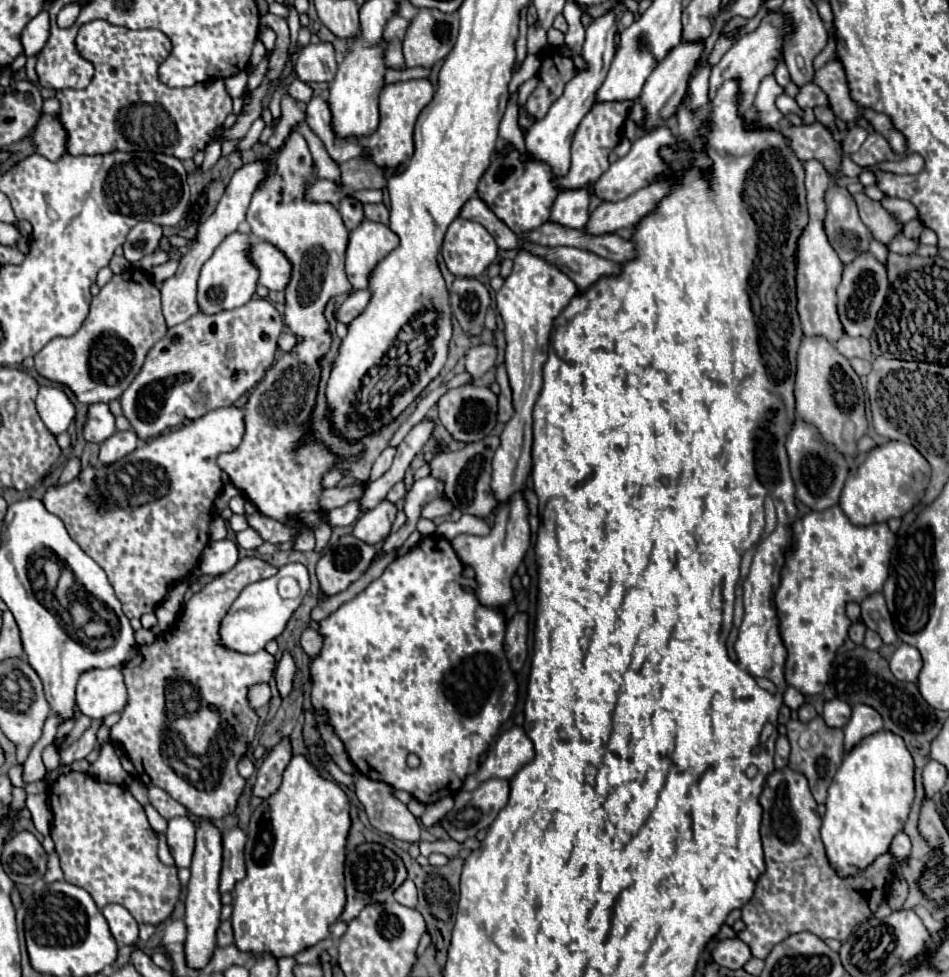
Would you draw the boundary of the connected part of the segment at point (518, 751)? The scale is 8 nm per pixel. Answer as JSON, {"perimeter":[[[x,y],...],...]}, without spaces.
{"perimeter":[[[514,726],[498,738],[494,746],[494,758],[486,756],[480,770],[467,776],[462,789],[471,792],[488,778],[510,780],[520,770],[520,766],[532,762],[534,756],[536,756],[534,746],[526,736],[524,728]]]}

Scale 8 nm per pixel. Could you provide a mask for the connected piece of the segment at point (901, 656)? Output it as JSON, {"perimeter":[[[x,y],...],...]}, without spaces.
{"perimeter":[[[900,644],[889,661],[892,674],[902,682],[916,682],[920,666],[922,666],[920,652],[908,644]]]}

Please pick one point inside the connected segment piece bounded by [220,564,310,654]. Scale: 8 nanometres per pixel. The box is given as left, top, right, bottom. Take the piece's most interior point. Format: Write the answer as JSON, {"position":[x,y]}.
{"position":[258,615]}

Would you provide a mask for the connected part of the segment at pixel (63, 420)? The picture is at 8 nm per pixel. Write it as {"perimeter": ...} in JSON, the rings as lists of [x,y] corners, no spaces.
{"perimeter":[[[54,386],[40,388],[38,398],[36,398],[36,408],[38,408],[42,422],[46,424],[46,428],[52,434],[66,432],[66,428],[72,424],[76,416],[76,408],[70,402],[70,398],[66,396],[66,392]]]}

